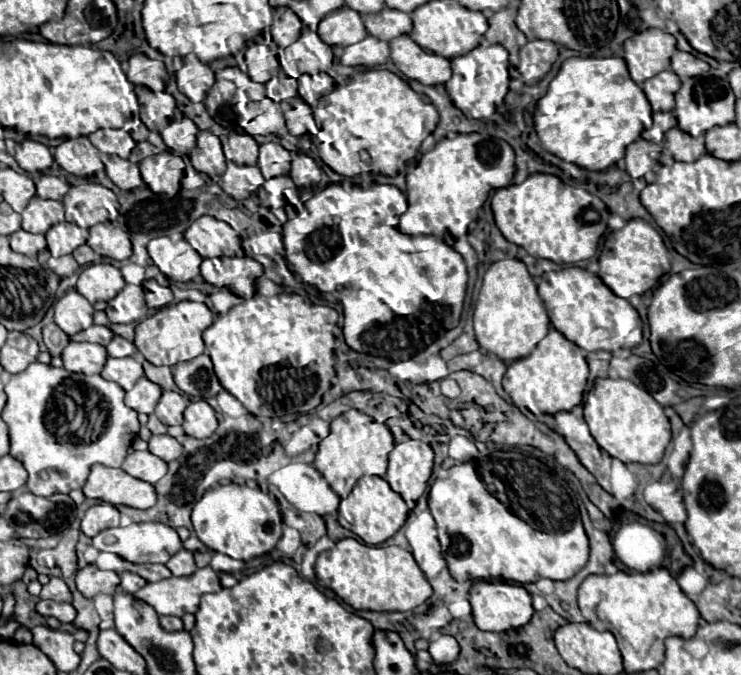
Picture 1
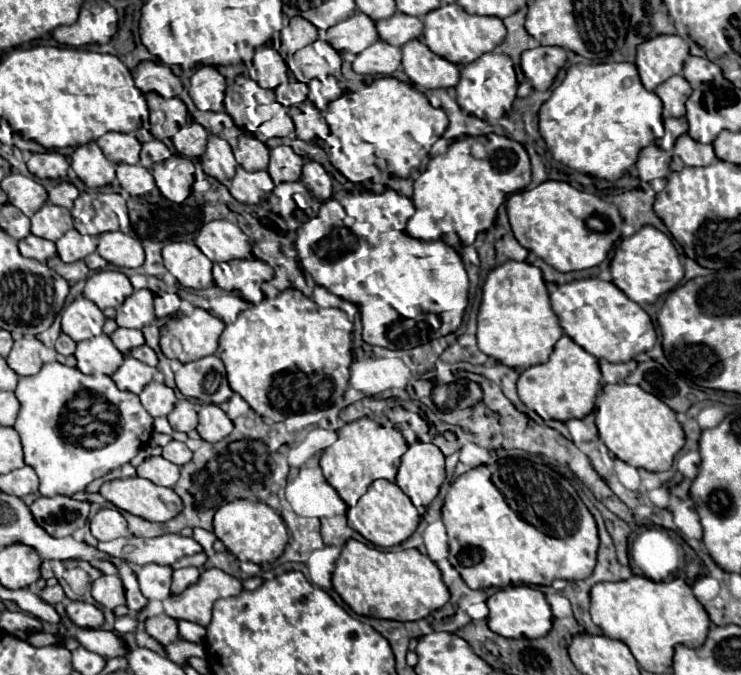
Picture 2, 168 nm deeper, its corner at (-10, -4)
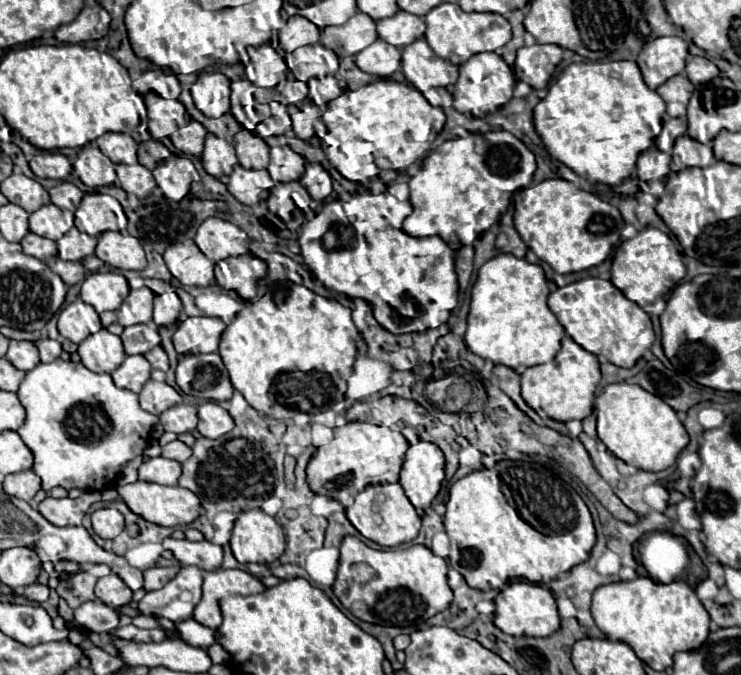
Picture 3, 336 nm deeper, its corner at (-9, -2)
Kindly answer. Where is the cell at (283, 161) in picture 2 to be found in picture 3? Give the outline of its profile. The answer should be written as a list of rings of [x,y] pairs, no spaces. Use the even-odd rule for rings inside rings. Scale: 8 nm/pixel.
[[[289,146],[270,149],[270,163],[267,168],[273,182],[291,182],[299,180],[305,170],[305,158],[293,152]]]

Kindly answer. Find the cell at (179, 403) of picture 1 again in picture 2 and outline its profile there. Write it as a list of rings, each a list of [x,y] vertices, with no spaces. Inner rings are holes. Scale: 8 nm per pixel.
[[[182,398],[174,404],[174,410],[168,414],[168,422],[178,432],[190,432],[196,428],[196,404]]]

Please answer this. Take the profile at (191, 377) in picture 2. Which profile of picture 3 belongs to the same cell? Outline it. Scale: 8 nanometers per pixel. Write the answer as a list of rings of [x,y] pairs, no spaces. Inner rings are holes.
[[[187,354],[179,358],[175,370],[179,388],[201,400],[231,400],[233,386],[221,356],[215,354]]]

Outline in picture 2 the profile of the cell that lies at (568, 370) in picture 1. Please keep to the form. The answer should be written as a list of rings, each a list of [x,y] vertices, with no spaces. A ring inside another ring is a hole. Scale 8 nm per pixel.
[[[566,334],[556,342],[554,352],[548,362],[530,366],[518,378],[518,396],[526,406],[534,410],[542,419],[566,422],[570,418],[584,418],[592,412],[597,394],[601,388],[602,374],[598,360],[578,346]]]

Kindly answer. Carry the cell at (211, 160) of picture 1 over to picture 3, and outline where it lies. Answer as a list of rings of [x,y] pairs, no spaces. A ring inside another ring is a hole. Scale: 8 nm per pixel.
[[[209,134],[205,138],[205,150],[201,156],[203,168],[215,176],[229,176],[233,172],[233,166],[237,164],[237,156],[235,156],[235,148],[225,140],[225,138],[217,138],[213,134]]]

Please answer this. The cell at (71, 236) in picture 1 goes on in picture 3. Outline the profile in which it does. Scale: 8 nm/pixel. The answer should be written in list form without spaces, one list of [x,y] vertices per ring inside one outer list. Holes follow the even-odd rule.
[[[71,228],[63,238],[57,240],[59,258],[63,260],[83,260],[85,256],[91,256],[95,252],[97,238],[79,232],[77,228]]]

